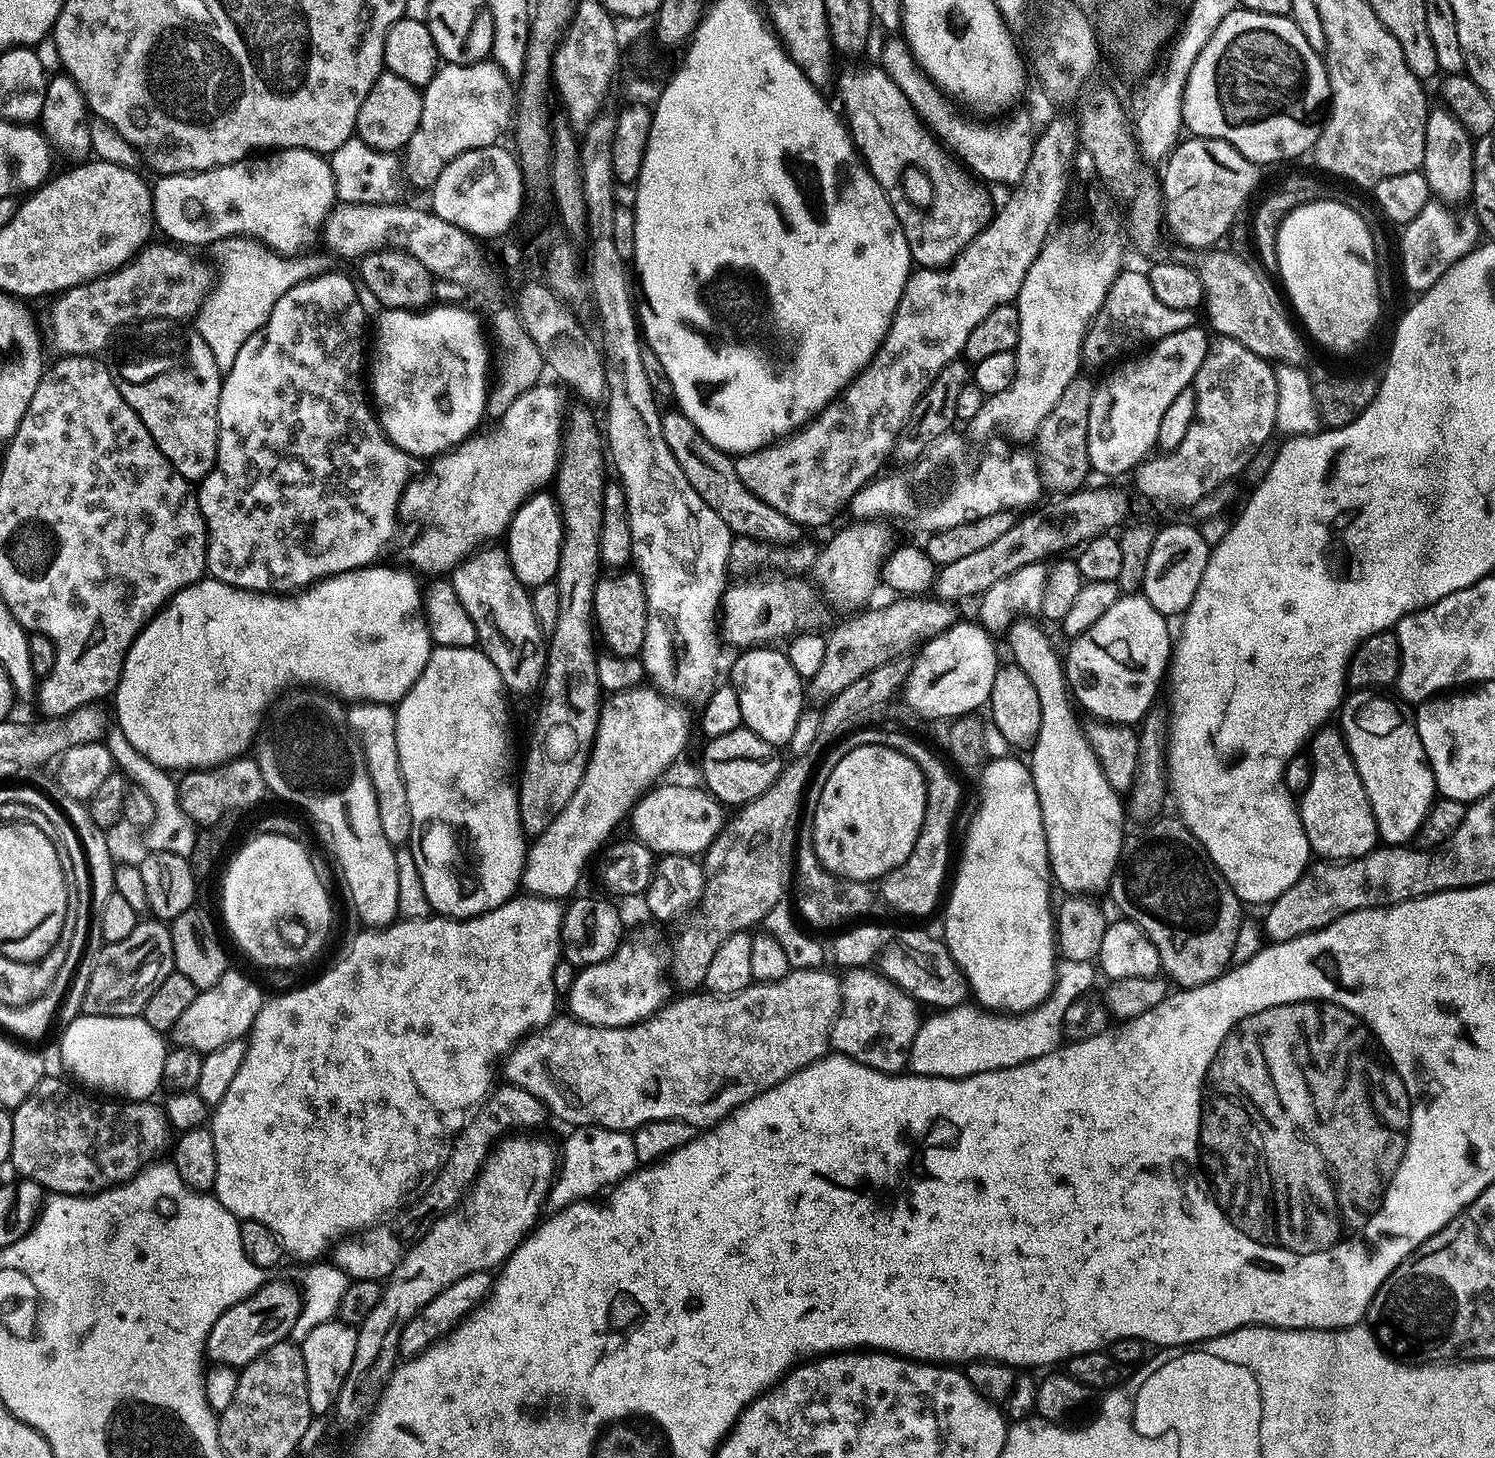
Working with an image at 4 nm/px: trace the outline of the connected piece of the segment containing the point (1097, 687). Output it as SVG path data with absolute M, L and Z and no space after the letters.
M1142 594L1121 595L1090 630L1069 643L1072 645L1062 663L1075 701L1111 725L1139 725L1149 715L1148 707L1156 691L1161 691L1168 670L1174 647L1173 637L1168 637L1168 624Z

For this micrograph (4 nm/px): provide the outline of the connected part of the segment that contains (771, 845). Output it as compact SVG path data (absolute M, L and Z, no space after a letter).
M900 662L883 664L878 670L870 670L858 678L858 682L850 682L846 690L836 693L827 701L824 713L815 721L816 733L813 741L805 753L800 756L793 755L788 764L785 763L780 770L780 777L758 798L749 801L739 809L736 817L729 819L716 835L716 840L702 856L704 869L704 891L700 895L696 913L685 922L672 944L672 964L670 960L670 980L673 985L684 988L680 990L696 990L701 987L710 970L710 962L714 962L714 954L718 954L718 946L730 938L735 932L748 932L752 927L759 925L770 914L774 904L785 899L784 893L784 859L789 859L794 845L798 839L798 825L801 823L800 803L806 800L806 789L814 773L814 765L818 757L829 746L836 744L841 737L848 735L860 723L859 720L871 708L884 704L892 695L899 693L906 679L905 665Z

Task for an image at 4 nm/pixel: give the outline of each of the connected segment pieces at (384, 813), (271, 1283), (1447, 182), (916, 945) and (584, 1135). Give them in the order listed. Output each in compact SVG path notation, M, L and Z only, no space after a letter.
M356 702L347 709L346 724L356 731L355 739L364 753L374 798L378 802L378 822L382 822L382 834L386 834L386 838L393 846L401 846L400 844L411 838L414 821L410 814L410 798L406 798L406 782L402 778L398 758L396 713L387 704Z
M272 1278L262 1284L255 1294L230 1306L210 1330L207 1359L216 1364L243 1366L258 1358L258 1354L270 1346L287 1341L301 1312L302 1292L299 1287L296 1288L284 1280Z
M1433 107L1426 122L1424 163L1422 171L1428 180L1428 191L1437 201L1445 205L1460 204L1472 195L1474 178L1474 140L1468 135L1459 118L1453 116L1447 107Z
M902 929L900 948L894 949L885 958L882 971L890 980L901 980L904 991L919 1001L921 1005L933 1004L933 1009L936 1010L954 1008L957 1004L965 1003L970 996L969 981L963 969L956 964L948 945L943 939L936 937L935 940L934 937L927 936L924 932Z
M597 1124L576 1126L569 1132L572 1133L564 1144L564 1152L562 1148L558 1175L548 1192L547 1203L556 1210L565 1208L567 1204L584 1202L595 1197L592 1196L595 1192L619 1184L624 1177L632 1175L638 1167L634 1142L629 1133L603 1128Z

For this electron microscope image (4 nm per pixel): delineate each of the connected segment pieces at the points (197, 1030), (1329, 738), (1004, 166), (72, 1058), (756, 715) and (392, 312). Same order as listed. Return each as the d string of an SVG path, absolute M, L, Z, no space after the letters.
M235 970L224 972L214 986L197 991L194 1002L190 1002L171 1028L171 1043L177 1048L192 1048L203 1054L218 1050L218 1046L226 1046L226 1042L231 1040L247 1037L265 999L265 993L260 993L259 986L250 977Z
M1339 727L1321 728L1310 741L1310 755L1310 786L1302 794L1298 804L1300 821L1304 827L1304 839L1308 841L1309 849L1315 855L1317 852L1320 855L1317 857L1324 862L1353 860L1373 851L1378 844L1376 819L1366 798L1362 778L1358 778L1354 758Z
M892 34L889 36L892 37L880 48L879 67L883 68L884 73L903 90L906 98L910 98L910 104L914 106L921 122L951 153L959 157L977 177L989 185L1019 185L1031 158L1034 141L1031 118L1022 112L1009 124L1002 125L1000 129L991 128L988 125L991 123L988 122L971 124L970 121L960 116L961 109L945 96L940 91L940 87L923 72L920 63L912 57L908 41L904 39L903 35Z
M77 1014L65 1026L64 1033L60 1036L60 1060L64 1063L65 1070L69 1072L67 1075L77 1085L93 1093L103 1094L108 1098L119 1098L124 1102L148 1100L155 1097L152 1095L162 1088L166 1055L164 1040L165 1037L161 1033L156 1032L144 1021L143 1015Z
M753 646L741 651L732 664L732 689L738 694L738 706L742 706L742 724L758 738L777 746L789 743L796 727L805 715L805 681L790 666L787 655L776 646Z
M384 308L375 317L376 320L376 345L371 345L370 364L372 360L372 384L370 380L370 392L376 395L376 400L381 404L378 408L380 427L384 429L389 440L396 444L403 452L407 452L413 458L428 456L435 458L442 452L447 452L461 444L469 436L477 431L480 419L486 416L486 383L484 384L484 370L488 366L488 356L484 350L484 340L480 337L480 324L475 316L464 308L436 308L412 311L407 308Z

